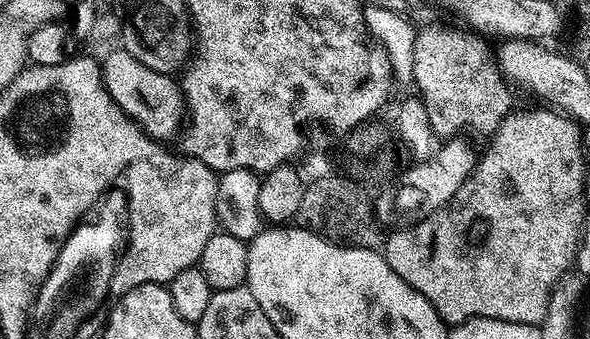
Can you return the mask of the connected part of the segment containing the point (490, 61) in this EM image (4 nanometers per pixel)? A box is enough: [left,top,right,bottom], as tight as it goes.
[413,25,512,140]

